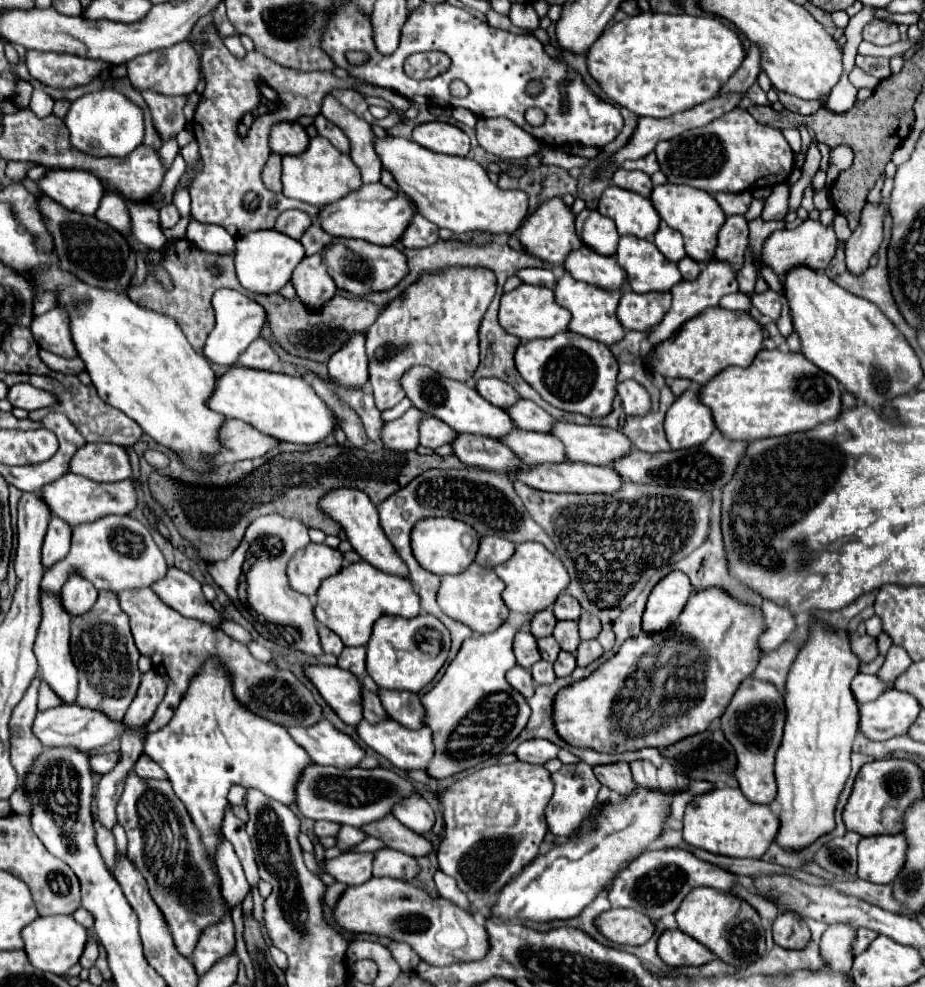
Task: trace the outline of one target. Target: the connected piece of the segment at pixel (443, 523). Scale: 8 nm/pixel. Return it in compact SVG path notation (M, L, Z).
M425 518L425 520L419 520L413 526L411 548L413 548L415 560L427 572L437 574L437 576L461 574L473 562L473 558L477 554L479 536L469 524L465 524L461 520L453 520L453 518Z

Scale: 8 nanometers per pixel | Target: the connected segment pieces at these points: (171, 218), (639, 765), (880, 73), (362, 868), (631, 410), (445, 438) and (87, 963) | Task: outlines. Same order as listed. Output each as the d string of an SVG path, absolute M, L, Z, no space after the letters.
M165 204L163 208L159 209L159 224L165 228L173 228L179 222L179 212L175 208L175 204Z
M635 760L629 764L631 766L631 774L635 778L635 782L639 786L645 786L645 788L659 788L659 782L657 782L657 768L649 762L649 760Z
M857 56L855 64L877 80L885 80L889 76L889 60L887 58L873 58L873 56Z
M343 852L339 858L327 860L327 872L347 886L365 884L371 878L371 866L373 852Z
M625 380L617 386L617 392L623 400L623 408L631 416L645 416L651 412L651 398L647 390L635 380Z
M425 416L425 420L419 426L419 432L421 432L421 446L427 446L431 450L443 444L453 444L453 440L459 436L457 432L453 432L453 428L449 428L449 424L433 416Z
M91 934L91 936L87 938L87 944L85 944L85 950L83 950L83 954L81 954L81 960L79 960L79 964L81 964L83 968L91 968L91 966L95 964L97 956L99 956L99 946L97 946L97 940L95 940L95 936Z

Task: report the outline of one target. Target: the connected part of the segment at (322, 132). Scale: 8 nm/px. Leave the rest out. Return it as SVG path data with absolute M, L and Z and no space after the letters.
M317 114L317 116L315 116L315 126L317 126L319 136L323 136L323 138L327 138L331 144L335 144L335 148L339 148L343 154L349 154L349 152L351 152L351 144L349 144L347 136L343 134L343 130L341 130L337 124L333 124L333 122L329 122L327 118L323 118L321 114Z

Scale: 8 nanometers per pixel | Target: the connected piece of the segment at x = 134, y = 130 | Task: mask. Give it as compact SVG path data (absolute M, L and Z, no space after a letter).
M101 88L77 98L65 116L65 124L71 132L71 144L93 156L123 158L133 152L145 136L143 110L115 88Z

